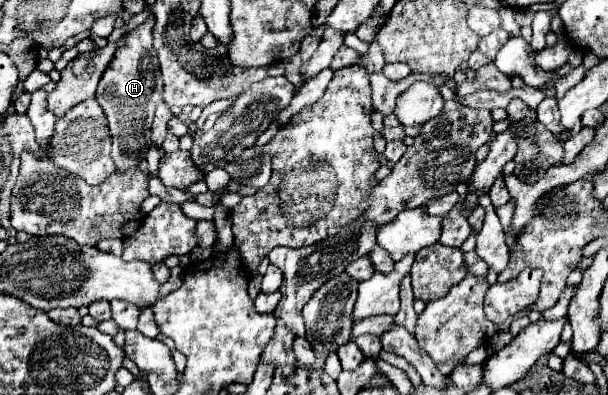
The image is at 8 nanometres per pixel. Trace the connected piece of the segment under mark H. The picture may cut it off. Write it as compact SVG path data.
M150 16L144 24L128 34L126 46L116 50L116 56L106 68L96 92L96 100L108 118L108 128L112 136L110 156L118 172L138 168L138 162L146 158L146 152L152 146L148 128L152 124L158 102L162 102L162 74L158 68L158 56L152 48L152 26L154 18Z

